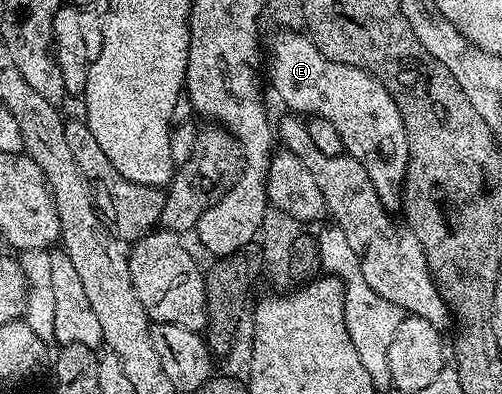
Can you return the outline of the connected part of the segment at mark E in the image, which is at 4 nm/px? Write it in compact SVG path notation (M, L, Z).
M282 29L277 33L270 47L274 54L270 63L270 83L283 105L302 117L319 115L324 121L332 121L340 132L343 152L364 165L364 173L368 173L368 181L372 181L386 210L397 212L396 209L403 206L408 133L392 93L388 93L386 86L370 71L326 59L309 34L298 29Z

